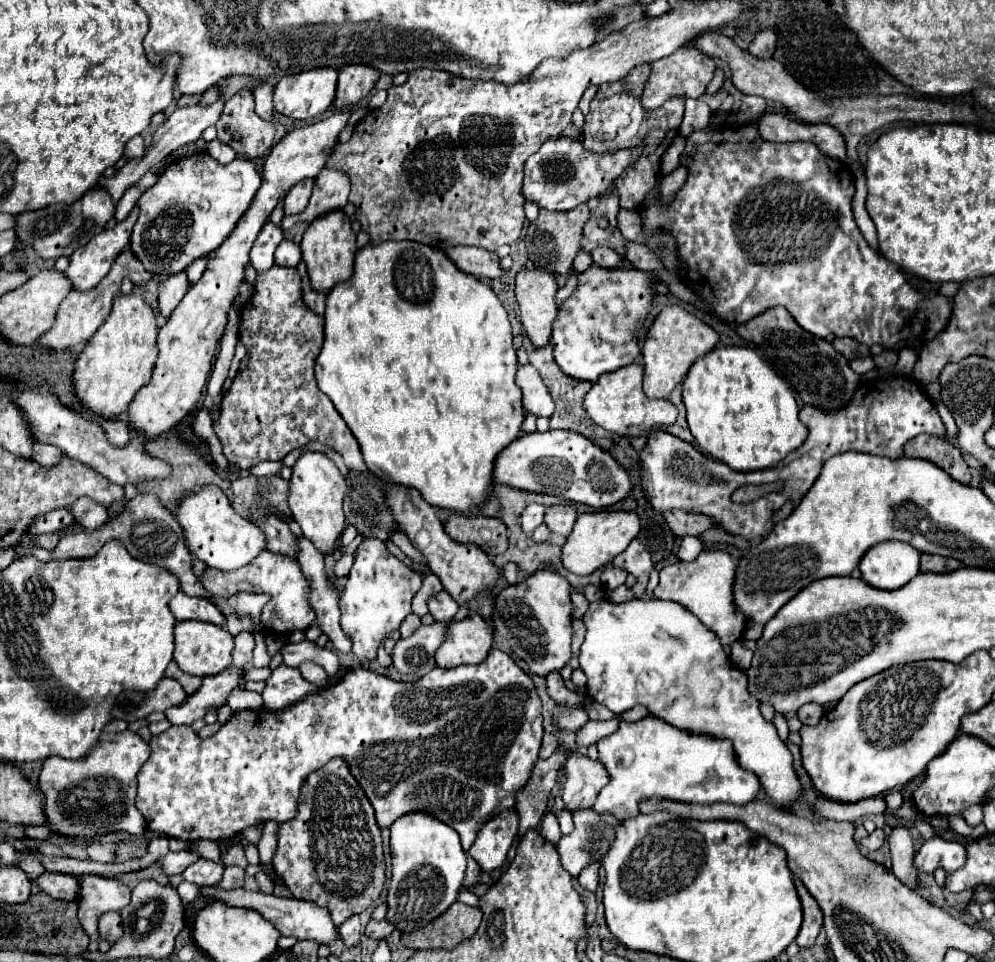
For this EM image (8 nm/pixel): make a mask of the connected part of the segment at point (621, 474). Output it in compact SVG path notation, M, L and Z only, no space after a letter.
M549 430L517 438L495 460L495 482L519 490L553 494L591 508L609 508L633 494L629 472L603 448L577 432Z

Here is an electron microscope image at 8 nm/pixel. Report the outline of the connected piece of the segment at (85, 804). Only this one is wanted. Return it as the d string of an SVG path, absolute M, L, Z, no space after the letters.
M125 730L117 734L103 732L99 742L83 758L47 758L39 772L39 790L45 798L43 810L49 830L73 838L93 838L109 832L141 834L145 820L135 806L137 772L149 754L149 744L135 732Z

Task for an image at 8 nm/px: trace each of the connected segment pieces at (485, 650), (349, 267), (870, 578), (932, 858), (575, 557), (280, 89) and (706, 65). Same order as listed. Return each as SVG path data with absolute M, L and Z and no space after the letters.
M479 616L449 624L447 636L435 652L439 668L455 668L461 664L479 664L487 658L493 644L493 628Z
M339 210L329 212L329 216L321 216L321 220L317 218L315 222L311 222L303 236L301 250L303 250L303 262L307 266L307 274L313 290L327 294L335 284L349 280L353 274L357 246L355 246L355 234L351 230L351 222L345 216L345 212Z
M879 542L863 554L859 572L869 586L895 590L919 574L919 558L921 552L905 542Z
M943 838L927 840L919 854L915 856L917 870L925 868L925 872L935 872L937 866L945 868L945 872L953 872L965 864L965 848L959 842L949 842Z
M595 512L579 514L573 532L567 536L567 542L561 550L561 564L579 576L593 574L597 568L609 564L617 554L621 554L631 540L639 534L639 518L633 512Z
M307 70L275 84L275 110L295 120L321 116L335 98L337 70Z
M681 48L677 52L673 52L671 56L665 56L657 62L651 64L651 76L645 84L645 92L641 96L641 104L645 106L645 110L653 110L663 106L663 102L667 102L673 96L683 96L683 98L699 98L705 94L707 84L711 82L715 72L715 62L713 58L699 54L697 48Z

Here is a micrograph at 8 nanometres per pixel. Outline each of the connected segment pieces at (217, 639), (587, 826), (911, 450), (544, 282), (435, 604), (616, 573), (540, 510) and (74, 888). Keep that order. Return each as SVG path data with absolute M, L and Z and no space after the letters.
M177 622L175 626L175 662L181 670L195 676L211 676L225 670L231 664L231 650L233 650L233 636L209 622Z
M591 808L573 812L575 830L563 836L557 844L561 854L561 864L571 876L579 876L579 872L591 862L601 862L607 850L613 844L615 828L623 822L613 814L599 814Z
M921 434L917 438L911 438L903 446L905 456L911 458L923 458L931 460L939 468L943 468L951 478L955 478L961 484L971 482L971 470L967 462L963 460L963 454L957 446L953 446L947 438L937 438L929 434Z
M521 268L517 272L515 298L519 304L521 324L535 348L541 348L551 338L551 326L557 316L555 276L543 268Z
M445 590L429 598L429 612L435 618L435 622L451 622L457 610L459 610L457 602L453 602L453 598Z
M607 566L605 572L601 574L601 584L603 584L603 588L607 588L607 590L615 590L617 586L625 584L625 578L627 578L627 572L625 572L625 570L615 568L615 566Z
M529 504L521 514L521 528L525 528L527 534L531 534L537 526L543 524L543 516L545 516L543 504Z
M45 872L39 880L37 880L39 888L43 892L47 892L49 896L57 898L57 900L65 900L65 902L73 902L79 898L79 878L77 876L69 876L69 874L53 874L53 872Z

